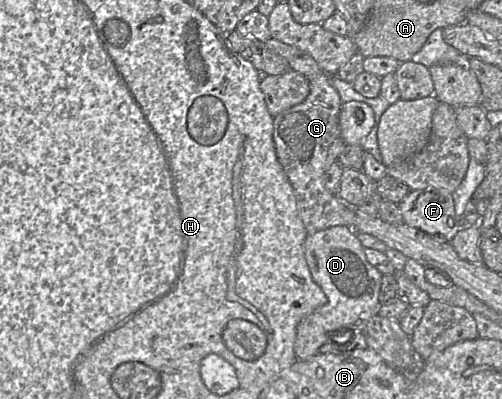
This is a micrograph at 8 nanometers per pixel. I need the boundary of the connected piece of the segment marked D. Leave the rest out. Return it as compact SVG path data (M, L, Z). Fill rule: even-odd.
M333 226L307 235L305 239L306 262L313 280L326 295L327 302L297 326L294 353L300 360L320 353L320 348L330 342L330 333L340 328L349 328L354 332L360 330L378 312L383 275L367 261L365 248L357 233L363 232L355 232L347 226Z

